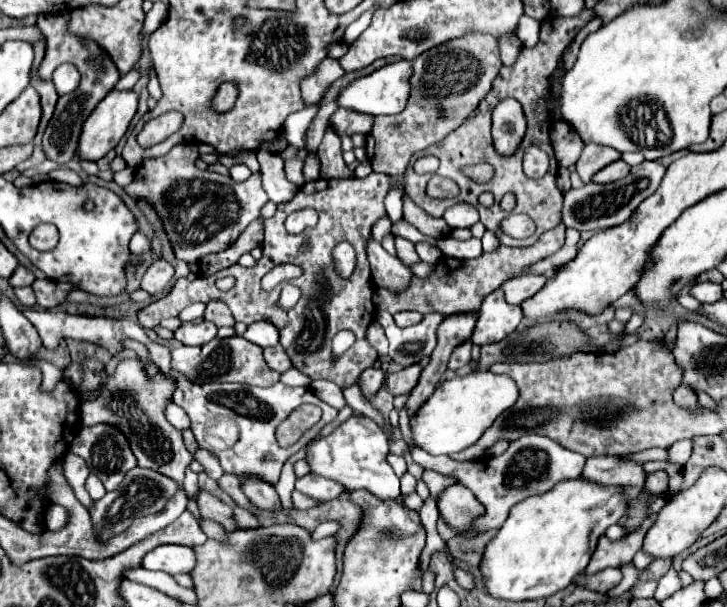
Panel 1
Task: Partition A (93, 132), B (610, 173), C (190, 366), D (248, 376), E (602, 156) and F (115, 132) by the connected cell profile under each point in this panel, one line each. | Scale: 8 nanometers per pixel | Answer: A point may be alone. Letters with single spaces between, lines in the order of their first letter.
A F
B
C D
E

